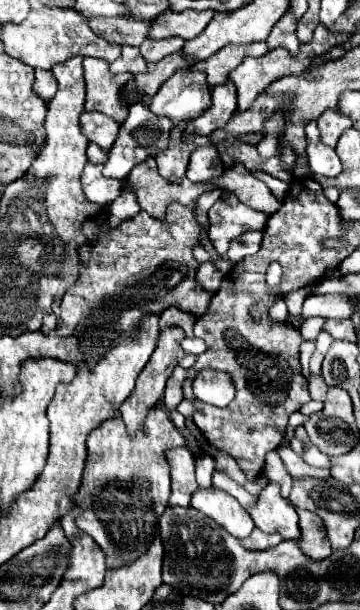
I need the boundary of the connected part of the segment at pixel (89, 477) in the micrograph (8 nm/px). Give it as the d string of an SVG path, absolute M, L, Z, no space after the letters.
M152 407L134 437L128 435L120 413L106 419L88 435L88 459L82 483L70 499L72 505L84 509L84 513L74 519L76 525L102 547L108 567L128 565L144 555L158 535L158 521L170 497L166 451L174 447L188 447L188 443L162 407Z

